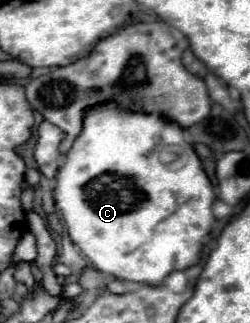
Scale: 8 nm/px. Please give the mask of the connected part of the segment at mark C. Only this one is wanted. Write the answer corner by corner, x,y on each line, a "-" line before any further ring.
109,105
85,115
81,137
77,137
73,149
67,153
55,187
55,207
65,221
71,241
89,263
119,279
153,287
163,285
169,273
199,263
201,239
211,231
215,221
211,209
213,201
213,183
177,125
169,125
169,121
161,121
161,117
145,117
143,113
117,113
117,109
109,109

